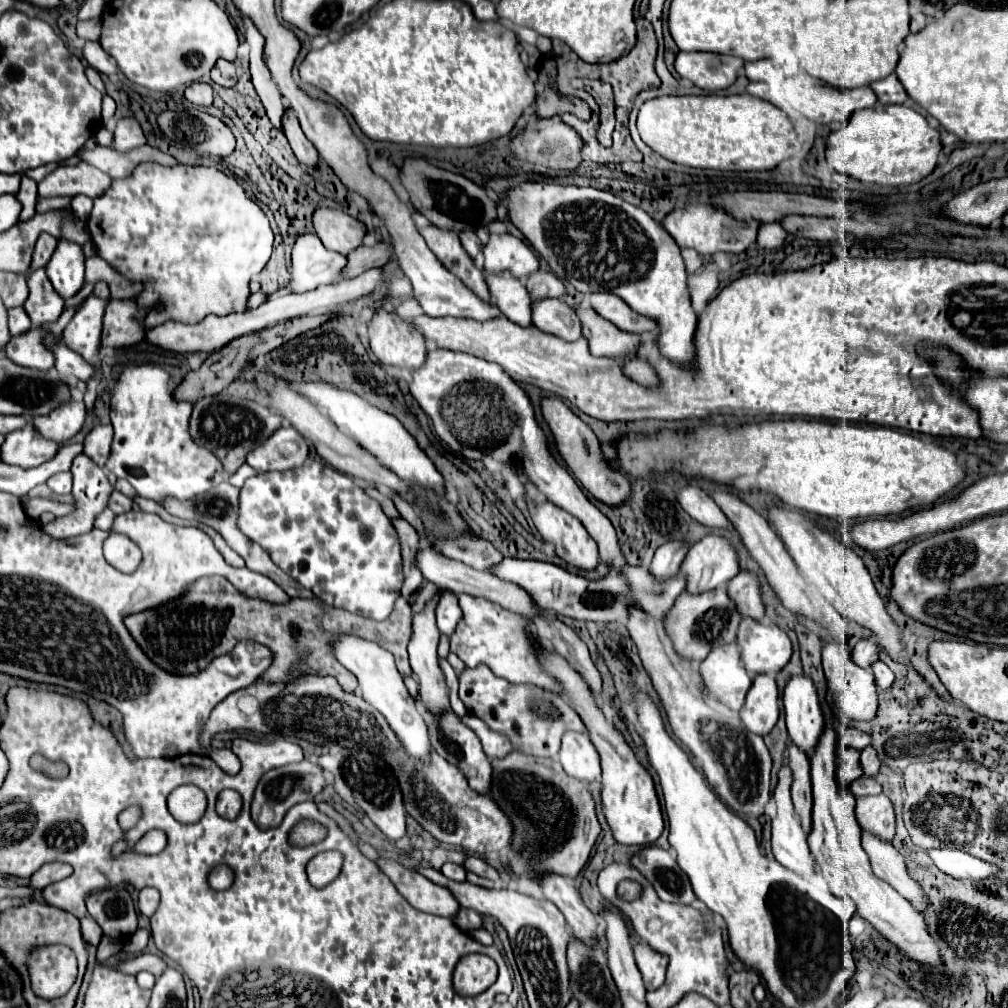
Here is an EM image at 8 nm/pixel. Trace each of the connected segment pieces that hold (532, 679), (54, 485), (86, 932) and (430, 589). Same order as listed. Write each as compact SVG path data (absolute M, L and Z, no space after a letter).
M464 593L458 595L458 601L464 617L450 639L452 653L456 653L472 669L478 665L486 665L496 677L502 677L508 683L534 685L550 693L562 695L560 683L540 665L538 639L532 629L532 623L524 615L518 615L514 611L504 611L504 607L500 607L498 603L486 597L474 597Z
M70 473L54 475L52 479L48 479L48 487L50 487L54 493L60 493L60 495L72 493L72 475L70 475Z
M90 915L82 917L82 919L80 919L80 925L82 925L82 935L84 935L84 939L86 939L88 943L92 943L92 945L98 945L98 943L100 943L100 937L102 937L100 925L98 925Z
M426 583L426 585L418 591L418 595L416 595L416 599L414 599L414 603L412 603L412 611L420 611L420 607L424 607L424 603L434 595L436 589L438 589L438 587L434 587L434 583Z

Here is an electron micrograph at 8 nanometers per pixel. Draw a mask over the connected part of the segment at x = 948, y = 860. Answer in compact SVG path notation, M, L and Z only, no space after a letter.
M928 849L926 855L942 873L956 879L982 879L994 873L990 863L984 863L958 849Z

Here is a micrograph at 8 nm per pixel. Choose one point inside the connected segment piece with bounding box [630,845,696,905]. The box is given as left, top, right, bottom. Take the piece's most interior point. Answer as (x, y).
(671, 883)

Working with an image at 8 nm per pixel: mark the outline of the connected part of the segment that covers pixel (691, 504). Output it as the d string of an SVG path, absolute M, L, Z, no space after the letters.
M684 485L678 489L678 501L682 509L696 521L708 527L728 527L730 521L714 503L714 499L696 485Z

